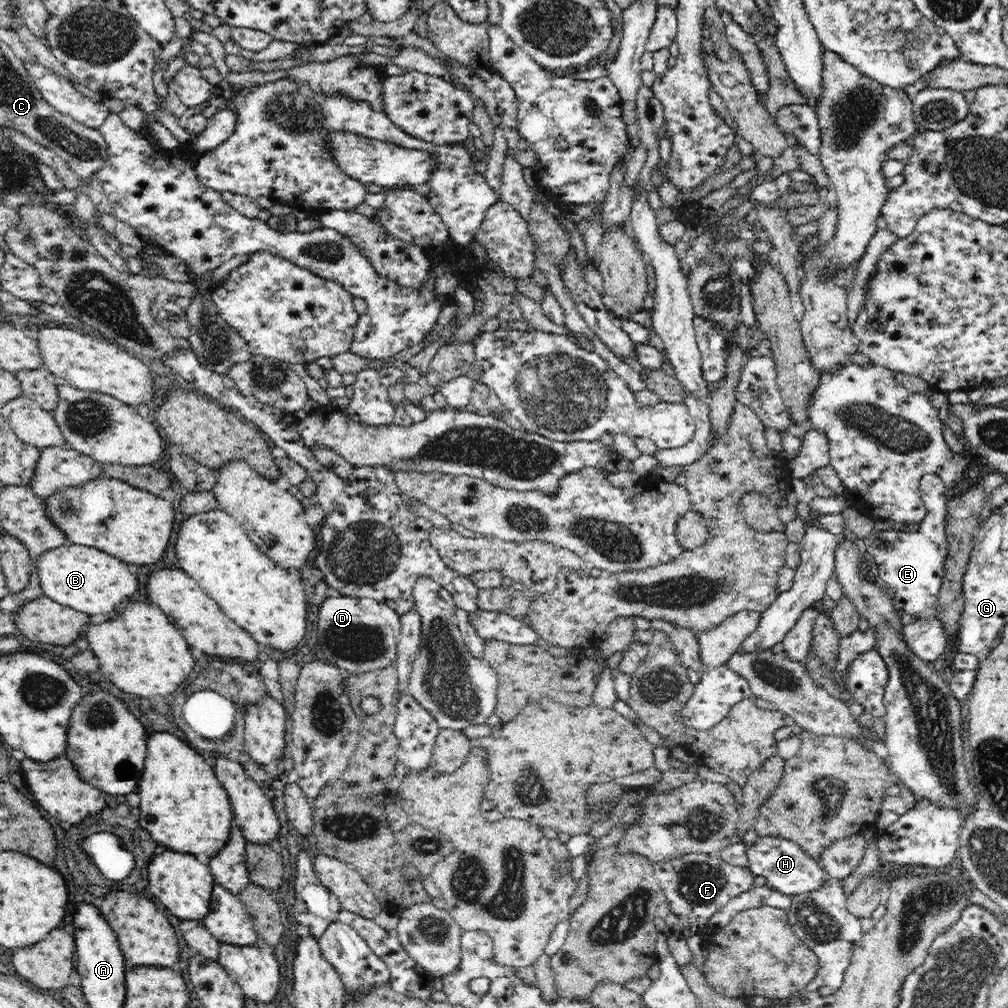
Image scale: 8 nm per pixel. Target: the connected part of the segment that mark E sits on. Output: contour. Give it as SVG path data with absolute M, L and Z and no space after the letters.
M936 473L921 476L918 482L920 498L927 506L927 515L914 533L905 531L874 531L862 538L861 546L873 557L879 578L885 583L886 593L895 608L923 618L934 617L934 600L940 590L944 564L948 556L948 541L944 532L947 515L947 493L943 480Z

